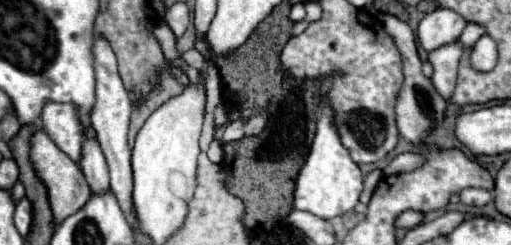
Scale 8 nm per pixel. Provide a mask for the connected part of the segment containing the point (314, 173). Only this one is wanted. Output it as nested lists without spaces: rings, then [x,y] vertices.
[[[322,105],[320,115],[318,115],[318,131],[316,131],[310,155],[296,179],[294,209],[310,211],[310,213],[318,215],[320,219],[334,219],[356,207],[360,191],[362,191],[362,173],[340,143],[336,127],[332,125],[330,107]]]

